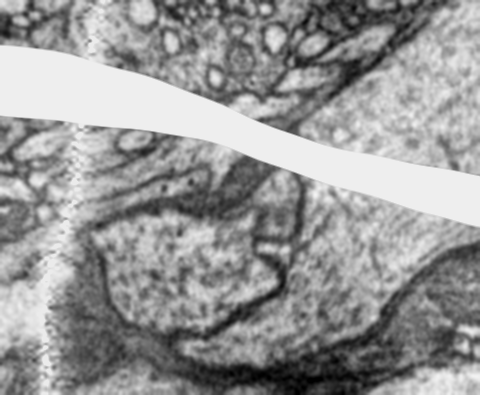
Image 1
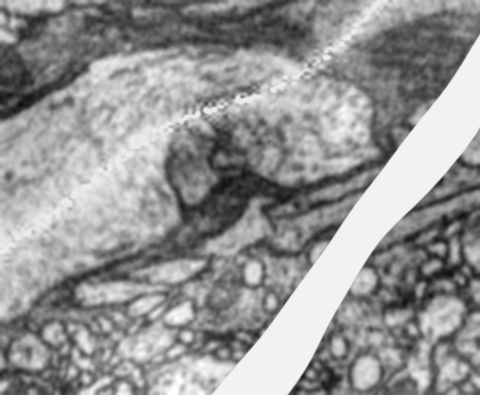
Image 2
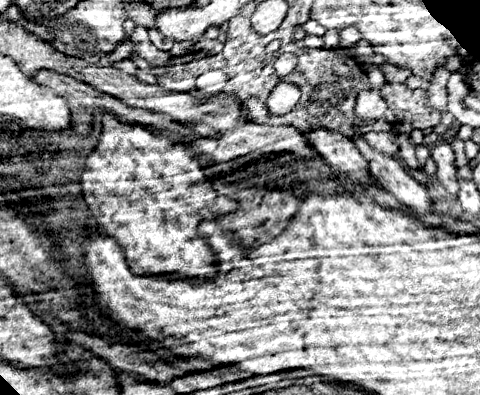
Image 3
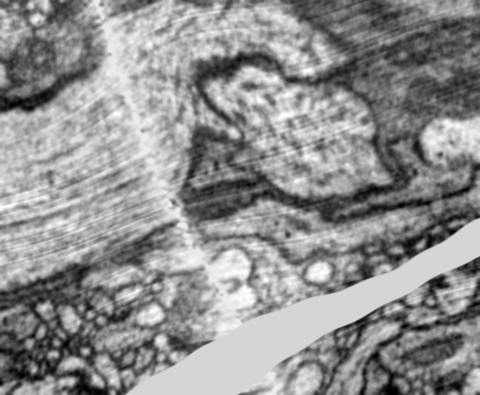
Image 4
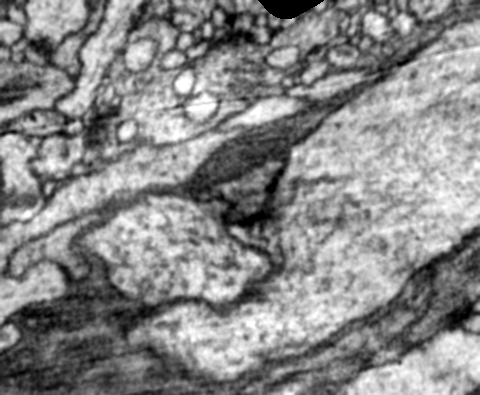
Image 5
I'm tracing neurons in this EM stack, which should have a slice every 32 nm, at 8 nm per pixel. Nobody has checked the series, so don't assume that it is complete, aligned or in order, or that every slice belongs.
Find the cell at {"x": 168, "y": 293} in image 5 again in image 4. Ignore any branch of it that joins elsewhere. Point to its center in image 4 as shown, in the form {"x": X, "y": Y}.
{"x": 298, "y": 142}

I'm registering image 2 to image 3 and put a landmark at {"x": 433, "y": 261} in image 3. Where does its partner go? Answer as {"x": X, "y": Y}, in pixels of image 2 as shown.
{"x": 42, "y": 254}

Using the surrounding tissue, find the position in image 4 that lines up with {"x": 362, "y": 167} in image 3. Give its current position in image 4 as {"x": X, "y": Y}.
{"x": 139, "y": 262}

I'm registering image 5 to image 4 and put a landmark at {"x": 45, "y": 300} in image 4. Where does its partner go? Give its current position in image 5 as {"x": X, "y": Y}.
{"x": 407, "y": 36}

